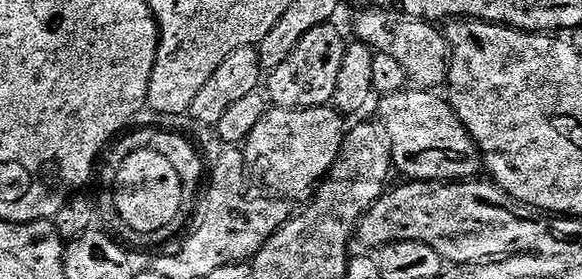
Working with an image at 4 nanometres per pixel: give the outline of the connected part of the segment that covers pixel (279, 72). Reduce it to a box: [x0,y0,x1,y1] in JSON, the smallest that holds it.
[264,23,348,109]

